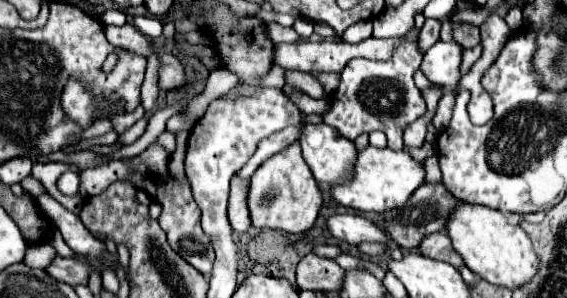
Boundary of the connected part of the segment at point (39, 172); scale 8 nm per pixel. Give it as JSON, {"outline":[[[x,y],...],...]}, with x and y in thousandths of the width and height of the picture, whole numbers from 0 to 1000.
{"outline":[[[60,547],[56,594],[74,607],[74,621],[92,661],[102,661],[109,648],[99,634],[99,607],[116,574],[141,574],[141,554],[134,547]]]}

